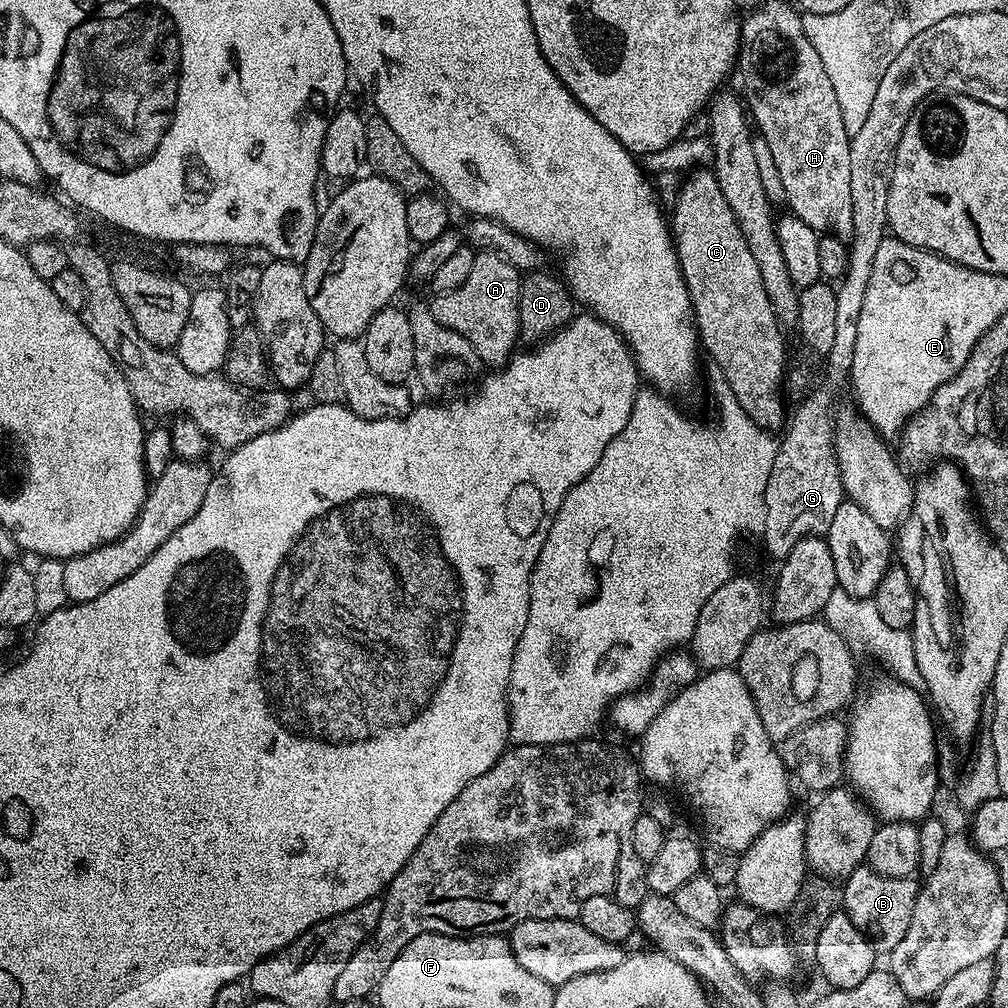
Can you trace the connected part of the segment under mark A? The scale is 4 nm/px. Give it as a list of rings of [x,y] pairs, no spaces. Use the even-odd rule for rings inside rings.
[[[477,252],[474,267],[466,282],[458,286],[458,290],[441,292],[431,297],[434,318],[438,318],[442,326],[458,330],[458,334],[462,334],[462,338],[466,338],[470,346],[474,346],[481,365],[503,366],[517,351],[520,340],[518,290],[521,279],[519,270],[510,266],[510,262],[502,262],[498,254]]]

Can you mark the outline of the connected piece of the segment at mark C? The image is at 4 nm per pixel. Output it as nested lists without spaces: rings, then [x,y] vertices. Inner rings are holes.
[[[697,167],[683,177],[670,211],[672,242],[676,245],[682,278],[690,294],[692,312],[696,316],[698,340],[703,351],[704,348],[708,351],[709,358],[716,363],[715,371],[723,376],[738,406],[746,410],[746,414],[755,424],[769,430],[783,429],[786,424],[786,367],[784,368],[784,336],[780,333],[782,325],[776,319],[770,300],[766,298],[766,288],[762,286],[758,262],[754,262],[754,254],[750,254],[750,246],[746,246],[746,238],[734,218],[734,210],[730,210],[726,198],[723,197],[718,178],[711,167]]]

